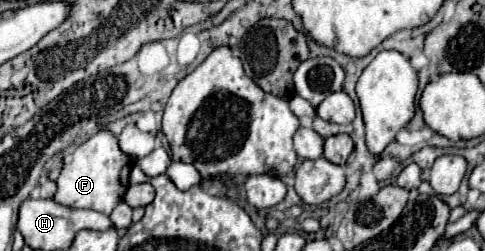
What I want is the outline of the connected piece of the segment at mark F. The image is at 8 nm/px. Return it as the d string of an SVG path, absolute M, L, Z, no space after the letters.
M102 130L74 148L72 160L62 168L60 178L56 180L58 192L54 200L68 208L90 208L102 214L110 214L118 206L128 188L130 168L132 168L130 156L122 154L118 138L108 130Z

